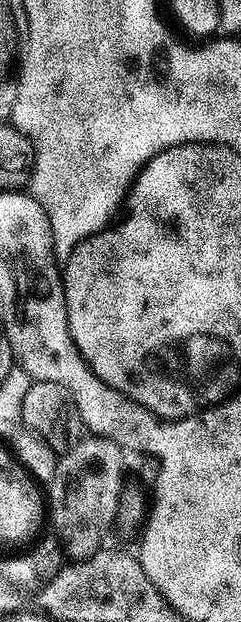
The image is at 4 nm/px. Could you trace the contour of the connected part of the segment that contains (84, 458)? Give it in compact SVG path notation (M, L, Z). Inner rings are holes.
M83 436L77 445L61 454L54 477L48 482L48 517L54 520L53 532L65 556L70 559L90 557L103 548L106 532L113 530L118 516L122 486L124 450L106 437ZM58 532L58 533L57 533Z

